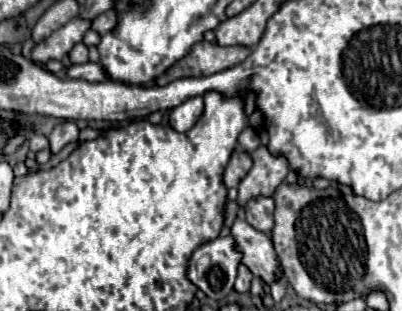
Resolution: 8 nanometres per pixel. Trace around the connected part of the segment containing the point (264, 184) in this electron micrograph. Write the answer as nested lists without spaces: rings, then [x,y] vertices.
[[[259,146],[253,156],[253,168],[239,184],[239,206],[245,206],[249,198],[272,196],[275,188],[283,182],[289,172],[289,162],[281,154],[271,154],[267,146]]]

